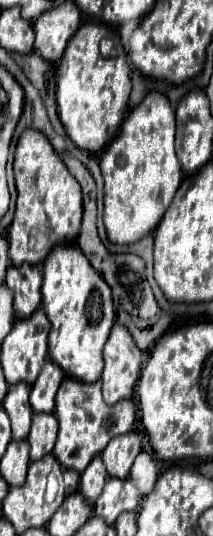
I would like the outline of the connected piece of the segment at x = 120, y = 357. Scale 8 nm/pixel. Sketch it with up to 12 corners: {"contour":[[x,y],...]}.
{"contour":[[114,325],[104,345],[106,403],[134,397],[142,351]]}

